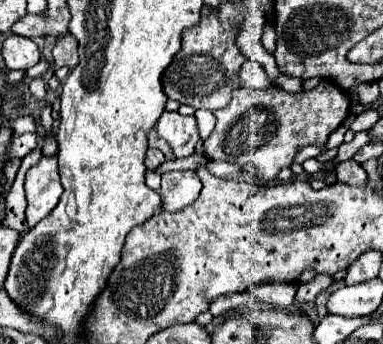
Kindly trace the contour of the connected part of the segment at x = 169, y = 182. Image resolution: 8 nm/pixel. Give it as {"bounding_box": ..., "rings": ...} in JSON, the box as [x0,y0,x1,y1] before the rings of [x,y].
{"bounding_box":[161,171,202,211],"rings":[[[169,171],[161,175],[161,199],[165,211],[179,211],[191,205],[199,193],[202,183],[195,171]]]}

